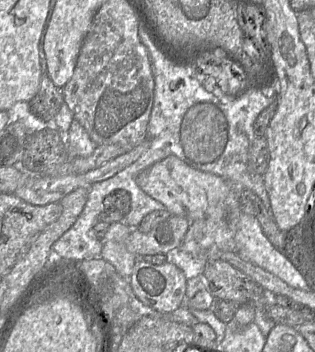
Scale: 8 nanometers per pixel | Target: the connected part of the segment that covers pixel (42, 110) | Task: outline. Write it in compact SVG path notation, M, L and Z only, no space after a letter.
M42 73L39 90L29 101L33 113L44 121L51 121L64 102L62 89Z

